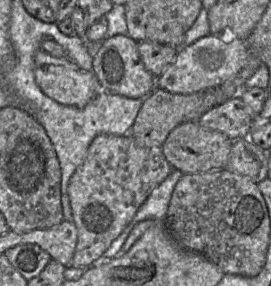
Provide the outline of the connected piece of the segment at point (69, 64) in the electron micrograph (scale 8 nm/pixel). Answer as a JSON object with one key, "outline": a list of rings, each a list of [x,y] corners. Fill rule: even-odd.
{"outline":[[[39,49],[34,56],[35,80],[51,99],[82,108],[101,91],[92,71],[81,69],[69,57],[54,57]]]}

